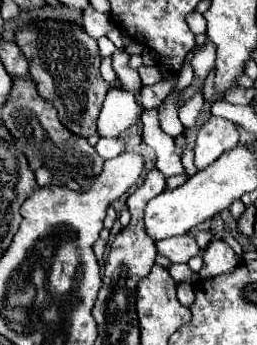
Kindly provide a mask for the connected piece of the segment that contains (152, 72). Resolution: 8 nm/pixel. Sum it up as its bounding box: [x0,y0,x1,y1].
[138,65,164,85]

